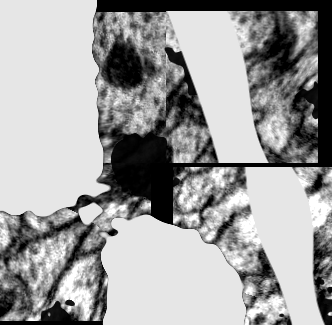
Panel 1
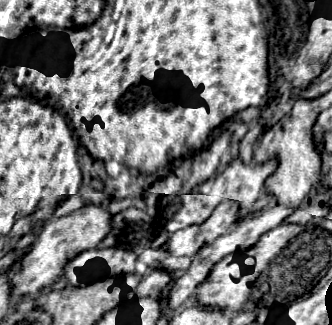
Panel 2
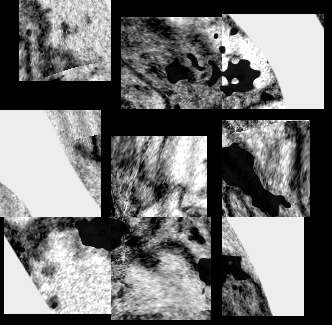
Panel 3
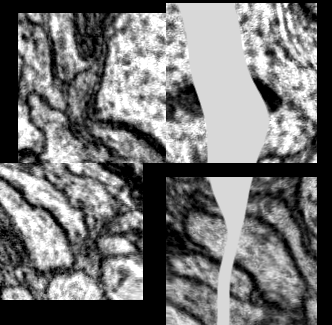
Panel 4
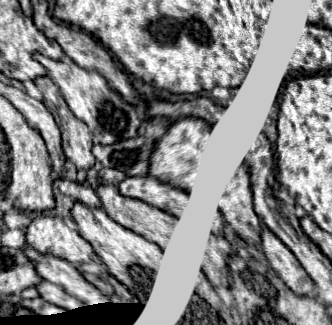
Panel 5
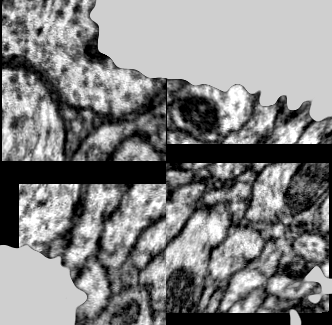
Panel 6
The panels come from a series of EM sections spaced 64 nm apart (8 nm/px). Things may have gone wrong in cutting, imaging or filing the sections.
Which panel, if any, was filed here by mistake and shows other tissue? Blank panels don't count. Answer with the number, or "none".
3

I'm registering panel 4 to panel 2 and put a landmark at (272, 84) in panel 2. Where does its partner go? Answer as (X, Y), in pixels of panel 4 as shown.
(91, 97)

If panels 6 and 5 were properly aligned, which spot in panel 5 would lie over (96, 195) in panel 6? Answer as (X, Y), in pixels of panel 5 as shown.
(261, 153)

